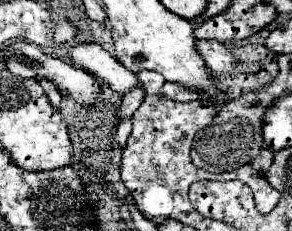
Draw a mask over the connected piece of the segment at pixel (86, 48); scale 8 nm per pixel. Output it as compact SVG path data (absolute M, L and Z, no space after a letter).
M89 43L89 45L79 45L69 51L71 59L103 79L115 93L129 93L133 89L139 89L141 83L137 81L135 73L125 69L113 55L109 55L101 45Z

